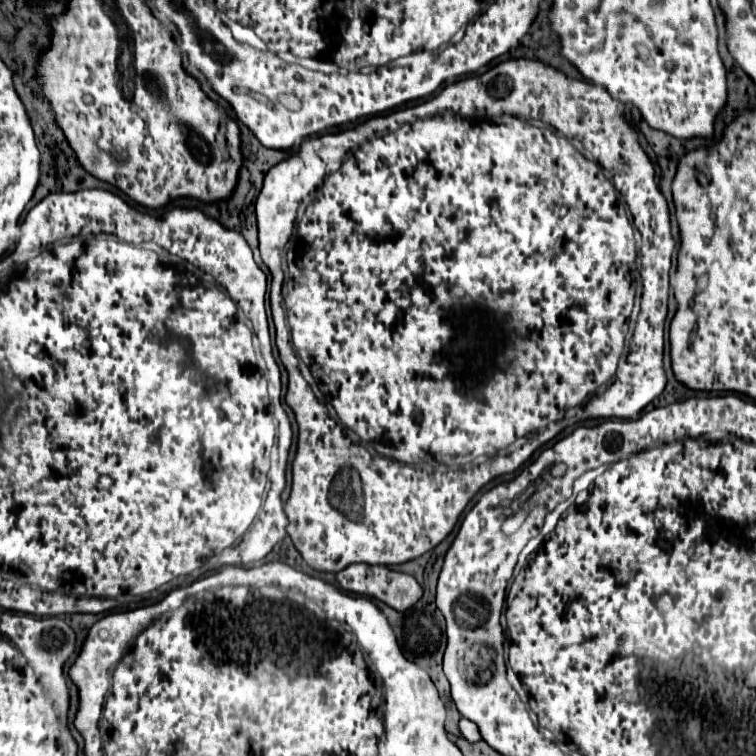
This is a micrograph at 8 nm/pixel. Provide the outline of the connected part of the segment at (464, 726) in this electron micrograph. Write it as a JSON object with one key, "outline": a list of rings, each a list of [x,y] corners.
{"outline":[[[464,717],[458,721],[458,729],[460,729],[462,737],[468,739],[468,741],[478,741],[478,739],[480,739],[480,733],[478,733],[476,723],[472,723],[472,721],[464,719]]]}

